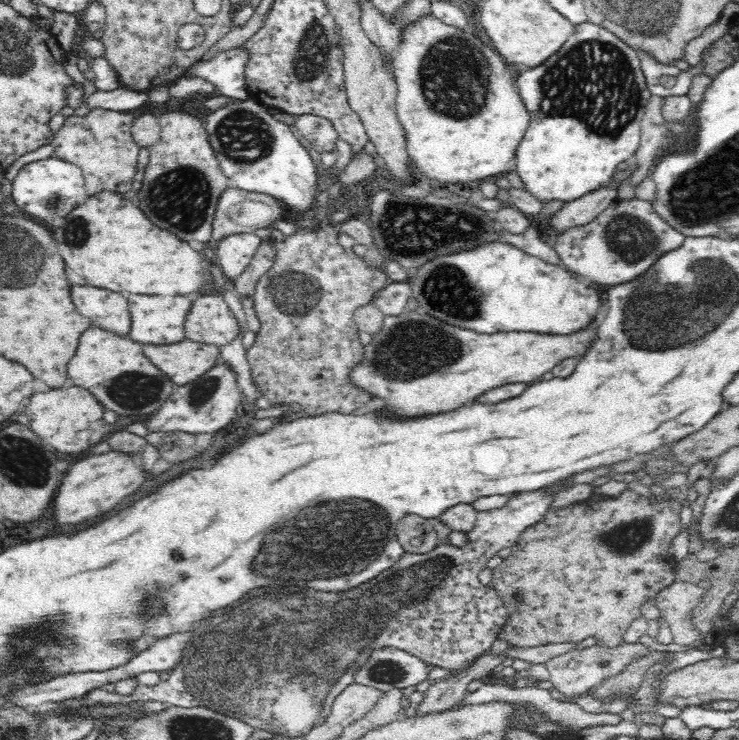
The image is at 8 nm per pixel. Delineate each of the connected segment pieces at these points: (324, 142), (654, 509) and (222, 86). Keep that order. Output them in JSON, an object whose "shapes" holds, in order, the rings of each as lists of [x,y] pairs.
{"shapes":[[[[300,114],[294,117],[293,125],[300,132],[302,141],[315,155],[336,151],[335,142],[339,136],[327,118],[315,114]]],[[[629,491],[616,498],[590,495],[586,500],[574,503],[564,508],[550,510],[542,522],[526,528],[520,533],[518,542],[511,548],[510,556],[493,570],[491,586],[498,592],[499,597],[506,605],[508,614],[506,624],[500,628],[498,639],[508,641],[509,646],[530,648],[530,646],[542,646],[542,644],[556,644],[556,642],[582,642],[586,638],[595,638],[597,644],[607,647],[615,647],[622,643],[624,632],[630,623],[641,616],[641,608],[644,602],[650,597],[656,596],[662,588],[670,586],[675,581],[675,568],[677,561],[670,555],[668,548],[677,534],[680,534],[682,522],[680,513],[682,505],[680,501],[674,499],[663,499],[656,496],[657,501],[652,501],[647,497],[633,494]]],[[[243,46],[222,50],[214,58],[194,63],[184,74],[212,83],[219,95],[246,100],[250,94],[245,84],[247,49]]]]}

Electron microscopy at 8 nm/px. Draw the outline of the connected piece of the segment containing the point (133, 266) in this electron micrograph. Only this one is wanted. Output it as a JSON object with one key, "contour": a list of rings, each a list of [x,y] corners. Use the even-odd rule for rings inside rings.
{"contour":[[[103,190],[57,223],[52,236],[66,266],[86,278],[88,284],[114,292],[158,296],[198,292],[205,283],[204,255],[192,250],[168,230],[154,226],[134,204],[136,202],[130,202],[122,193]]]}

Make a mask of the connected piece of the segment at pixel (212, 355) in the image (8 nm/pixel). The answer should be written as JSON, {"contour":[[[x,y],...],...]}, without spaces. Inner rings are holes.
{"contour":[[[188,339],[166,345],[145,344],[144,355],[156,364],[177,387],[185,386],[202,377],[218,362],[217,345],[194,342]]]}

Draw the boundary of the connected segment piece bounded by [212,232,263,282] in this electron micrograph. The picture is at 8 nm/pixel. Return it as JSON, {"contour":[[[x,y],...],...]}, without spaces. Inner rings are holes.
{"contour":[[[253,232],[230,234],[222,240],[212,243],[217,254],[217,264],[223,270],[227,280],[234,280],[248,268],[258,246],[263,242]]]}

